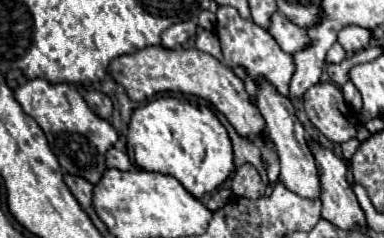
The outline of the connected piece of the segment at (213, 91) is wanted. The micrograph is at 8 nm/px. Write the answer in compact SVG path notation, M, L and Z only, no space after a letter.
M162 45L158 47L146 47L142 51L136 51L132 55L122 55L110 63L110 75L116 83L124 85L128 91L128 97L132 101L144 101L156 93L184 93L184 95L196 95L206 101L210 101L236 129L240 137L262 137L266 123L260 115L254 99L248 95L244 81L234 75L230 67L226 67L222 61L214 59L208 53L202 53L198 49L166 49Z

